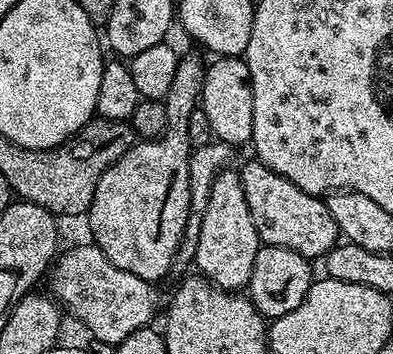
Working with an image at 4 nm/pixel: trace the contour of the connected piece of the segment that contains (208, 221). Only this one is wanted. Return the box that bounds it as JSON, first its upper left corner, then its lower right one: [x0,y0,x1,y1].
[193,167,261,291]

